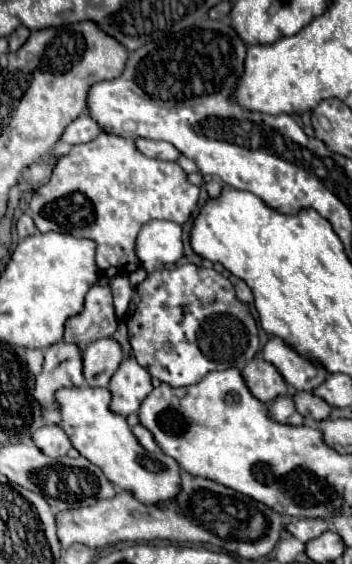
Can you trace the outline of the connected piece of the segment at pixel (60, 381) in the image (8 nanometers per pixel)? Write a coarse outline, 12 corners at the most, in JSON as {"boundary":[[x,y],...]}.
{"boundary":[[74,343],[46,349],[34,399],[52,403],[60,387],[80,387],[82,351]]}

